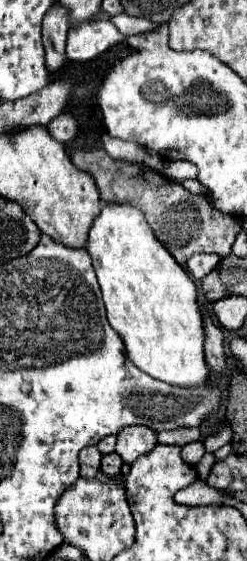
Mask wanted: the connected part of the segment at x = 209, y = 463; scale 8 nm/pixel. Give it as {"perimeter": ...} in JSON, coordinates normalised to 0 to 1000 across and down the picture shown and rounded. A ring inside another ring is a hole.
{"perimeter":[[[826,809],[826,816],[794,827],[794,841],[802,841],[802,852],[810,852],[818,859],[834,859],[834,852],[842,852],[842,845],[850,845],[850,834],[866,831],[866,824],[874,824],[866,809]]]}

